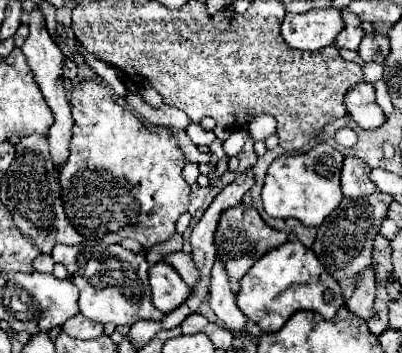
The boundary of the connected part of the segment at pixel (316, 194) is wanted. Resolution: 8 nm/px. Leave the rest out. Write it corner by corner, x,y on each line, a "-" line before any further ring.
317,144
305,154
279,156
271,162
263,186
263,206
273,218
297,218
305,226
319,226
343,200
339,188
343,154
329,144

